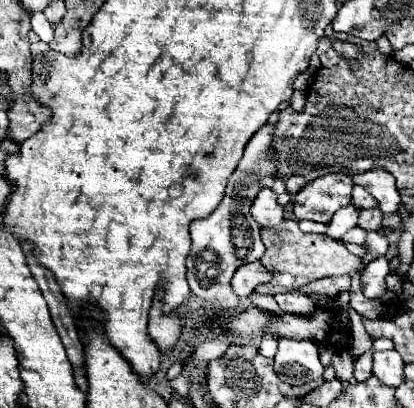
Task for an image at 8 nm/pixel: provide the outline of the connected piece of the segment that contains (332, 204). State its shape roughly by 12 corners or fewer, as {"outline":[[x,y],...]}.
{"outline":[[326,174],[292,196],[296,220],[328,224],[350,204],[352,178]]}

